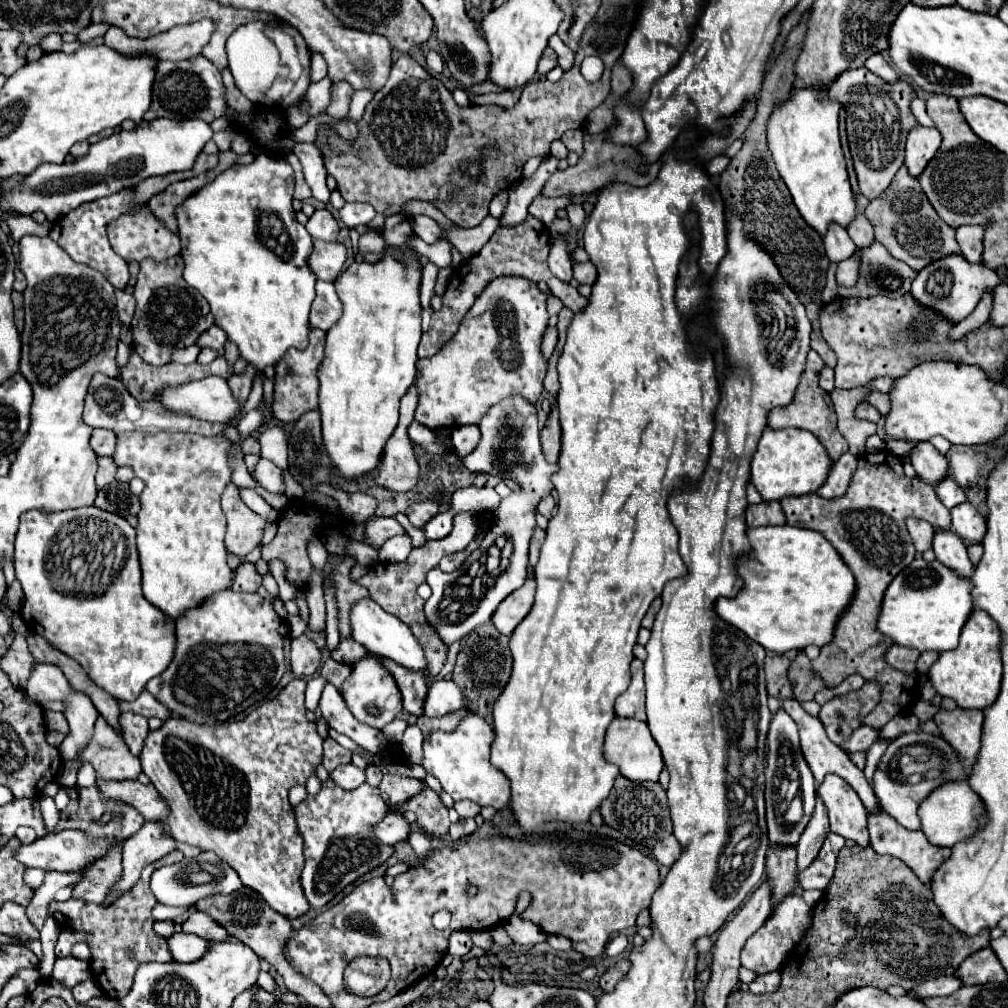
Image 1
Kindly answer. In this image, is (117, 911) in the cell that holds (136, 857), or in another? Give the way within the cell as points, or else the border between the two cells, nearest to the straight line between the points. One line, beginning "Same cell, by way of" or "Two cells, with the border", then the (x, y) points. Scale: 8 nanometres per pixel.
Two cells, with the border (104, 903), (112, 903), (113, 899), (117, 898), (117, 895), (124, 893), (129, 887), (136, 884), (146, 866), (177, 850)

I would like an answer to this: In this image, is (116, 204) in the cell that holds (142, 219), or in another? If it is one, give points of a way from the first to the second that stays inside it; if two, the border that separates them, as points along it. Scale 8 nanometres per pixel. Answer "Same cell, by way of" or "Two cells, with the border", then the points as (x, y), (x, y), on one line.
Two cells, with the border (113, 248), (110, 246), (107, 235), (108, 224), (112, 220), (119, 218), (122, 214), (136, 212), (137, 209), (140, 209), (141, 205)

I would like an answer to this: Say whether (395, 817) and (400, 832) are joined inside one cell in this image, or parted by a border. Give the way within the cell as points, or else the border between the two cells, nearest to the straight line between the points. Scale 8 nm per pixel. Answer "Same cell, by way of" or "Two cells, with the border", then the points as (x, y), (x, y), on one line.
Same cell, by way of (398, 825)

